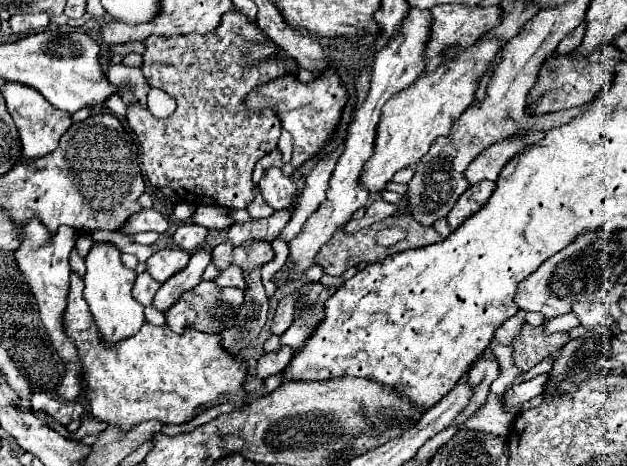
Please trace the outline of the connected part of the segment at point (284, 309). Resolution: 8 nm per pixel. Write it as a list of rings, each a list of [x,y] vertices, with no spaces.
[[[292,293],[282,297],[278,307],[276,307],[276,313],[274,313],[274,319],[272,319],[272,333],[274,335],[282,335],[288,325],[292,325],[292,317],[294,317],[294,311],[296,311],[296,305],[294,305],[294,297]]]

